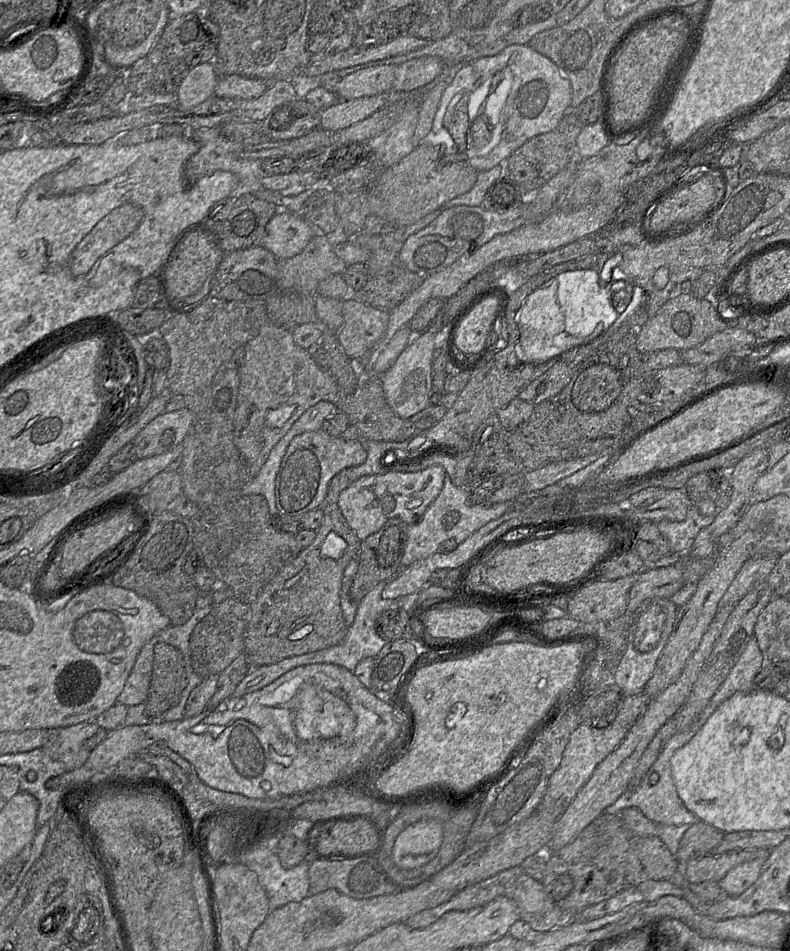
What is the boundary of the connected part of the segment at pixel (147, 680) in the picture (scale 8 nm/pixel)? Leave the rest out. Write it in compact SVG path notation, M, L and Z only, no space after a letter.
M155 636L139 651L124 688L118 696L118 703L131 707L146 701L152 679L154 647L157 643Z

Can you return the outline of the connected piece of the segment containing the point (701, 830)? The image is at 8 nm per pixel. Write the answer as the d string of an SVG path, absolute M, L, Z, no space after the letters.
M703 821L692 824L682 837L676 858L688 862L707 855L723 840L725 833Z

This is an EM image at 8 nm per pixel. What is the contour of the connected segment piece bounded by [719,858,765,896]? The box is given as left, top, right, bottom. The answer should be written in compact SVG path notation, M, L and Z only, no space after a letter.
M756 858L737 865L719 881L720 887L728 896L739 896L756 882L764 863L765 858Z

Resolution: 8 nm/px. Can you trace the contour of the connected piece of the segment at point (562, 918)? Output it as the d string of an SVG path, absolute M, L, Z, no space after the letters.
M516 866L464 888L450 900L436 907L420 911L409 917L404 923L413 929L425 928L449 911L469 910L485 905L497 897L502 896L508 897L516 902L519 909L519 918L526 921L533 932L536 933L545 933L556 928L562 928L577 920L576 913L578 912L567 912L561 909L547 894L539 880L526 873L520 866Z

